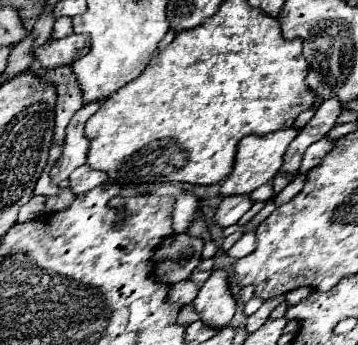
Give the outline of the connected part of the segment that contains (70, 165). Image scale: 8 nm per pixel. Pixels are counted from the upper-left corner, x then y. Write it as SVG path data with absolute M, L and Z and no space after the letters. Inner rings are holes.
M106 99L82 105L82 109L72 117L72 121L68 123L66 129L66 147L62 151L62 157L56 161L56 165L50 169L50 177L52 177L52 185L60 185L64 179L68 179L68 175L86 163L86 153L88 153L88 139L84 137L84 123L88 121L90 115L94 115L102 105L106 103Z

